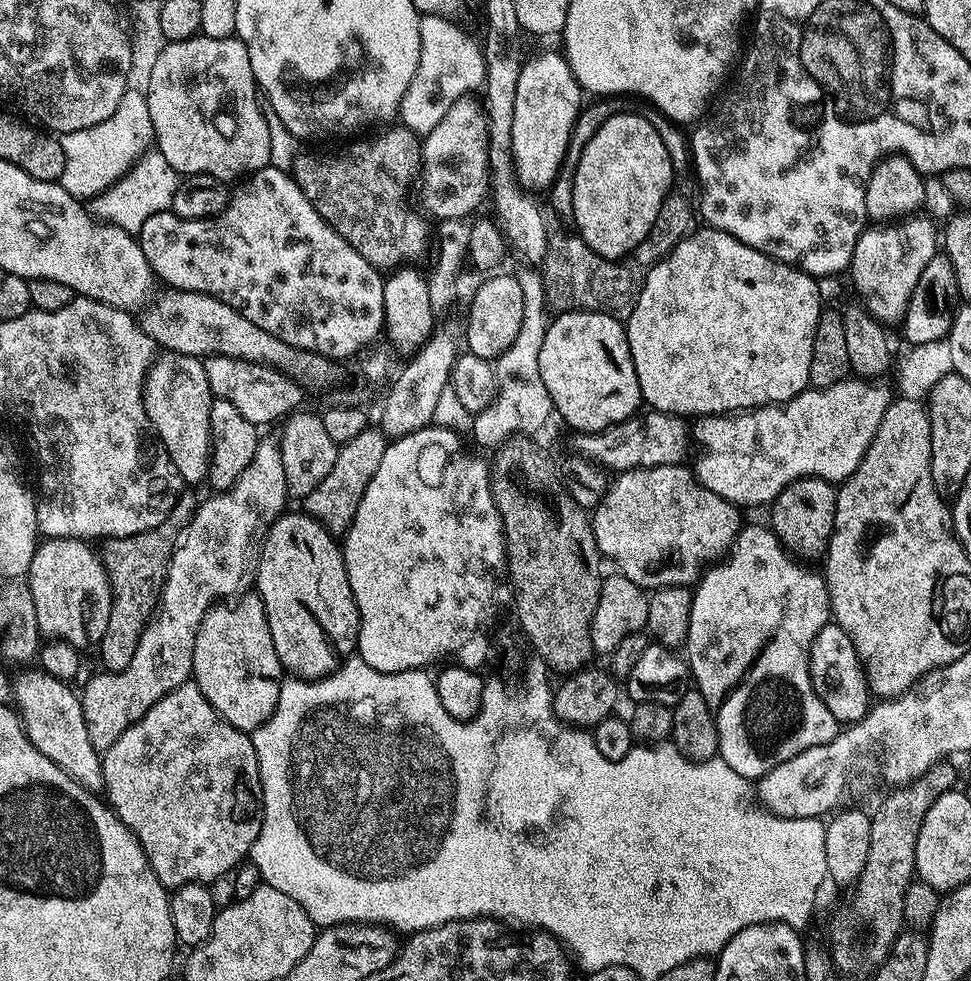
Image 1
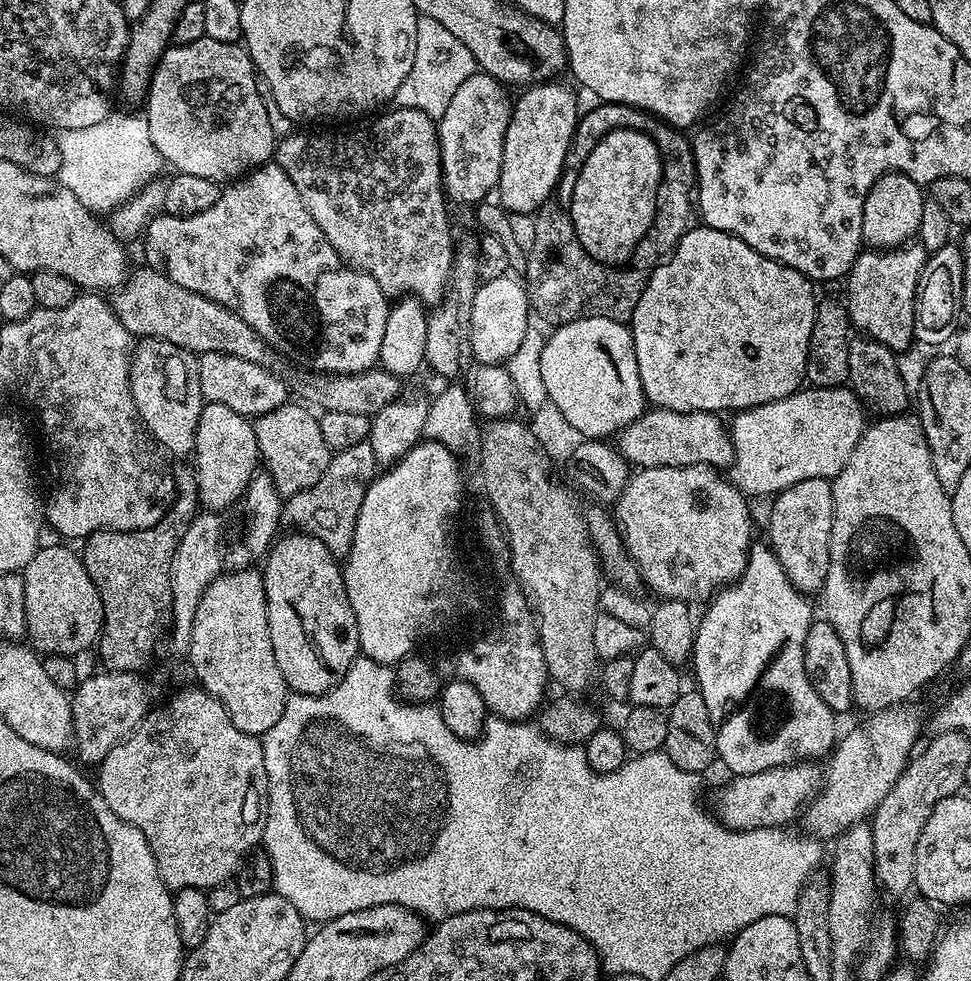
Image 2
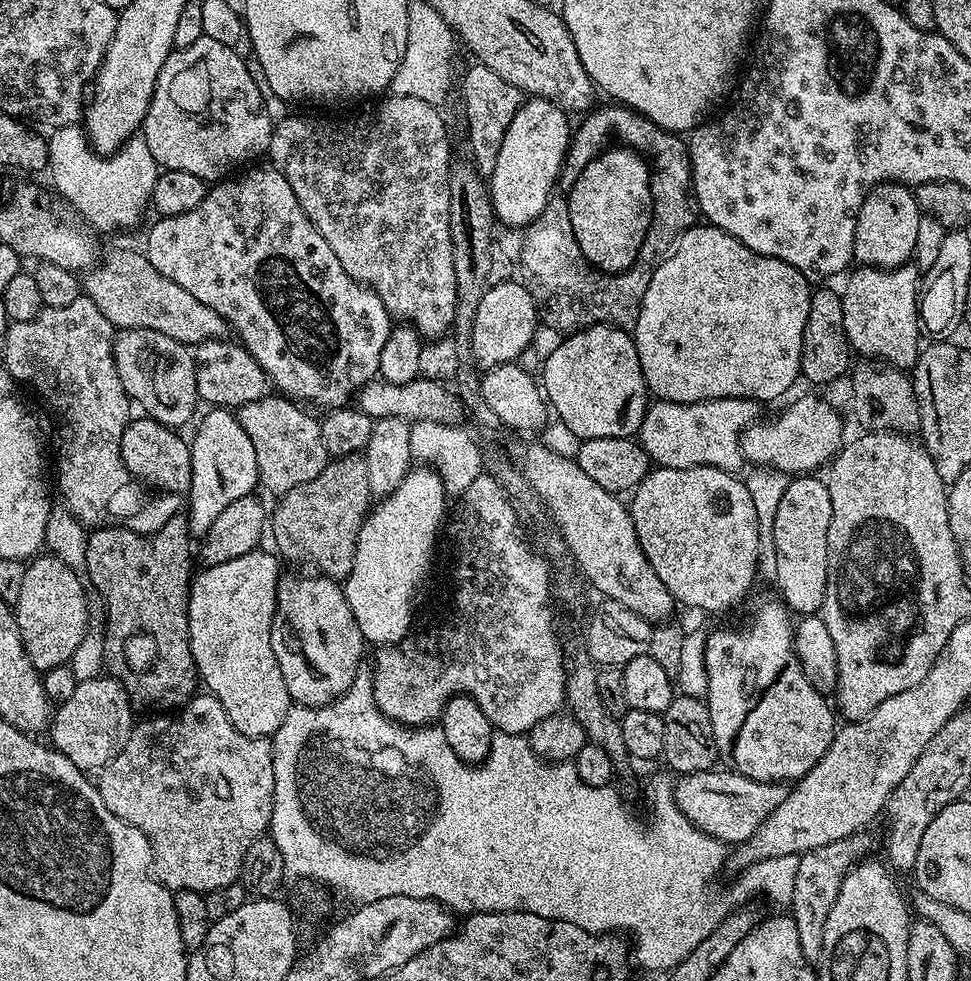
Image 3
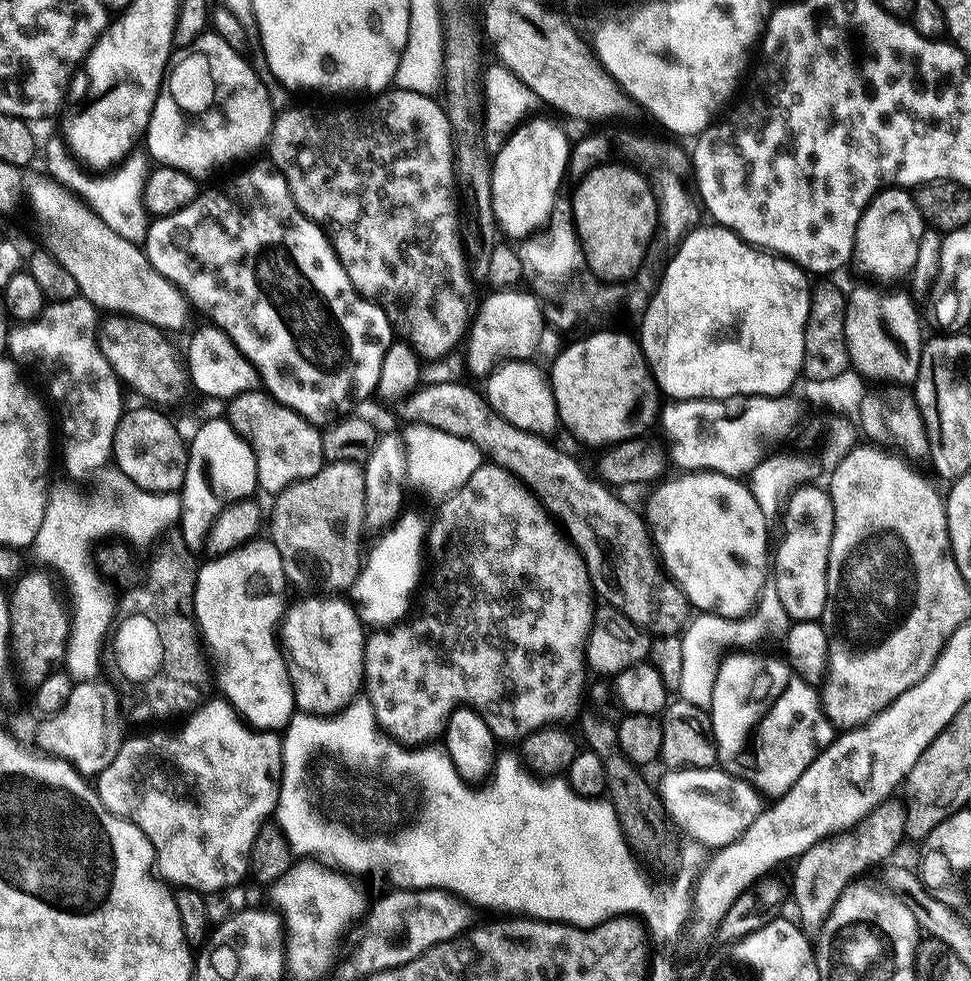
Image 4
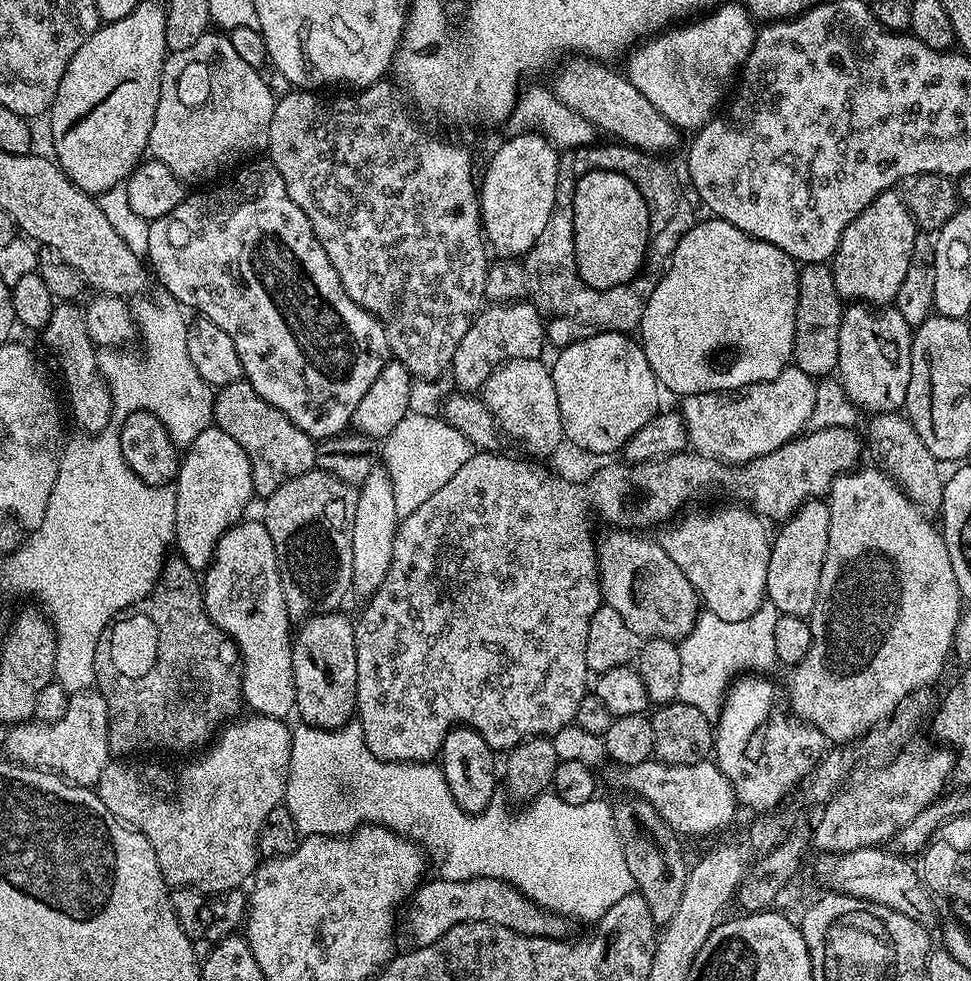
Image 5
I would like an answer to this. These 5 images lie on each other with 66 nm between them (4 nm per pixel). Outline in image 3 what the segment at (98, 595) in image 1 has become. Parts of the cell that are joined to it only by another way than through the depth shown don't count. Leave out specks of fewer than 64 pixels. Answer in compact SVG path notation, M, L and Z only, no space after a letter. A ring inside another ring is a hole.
M51 554L37 555L24 569L14 615L26 654L41 674L59 664L68 664L84 637L84 619L88 616L88 604L84 601L86 584L76 577L76 572L73 565Z

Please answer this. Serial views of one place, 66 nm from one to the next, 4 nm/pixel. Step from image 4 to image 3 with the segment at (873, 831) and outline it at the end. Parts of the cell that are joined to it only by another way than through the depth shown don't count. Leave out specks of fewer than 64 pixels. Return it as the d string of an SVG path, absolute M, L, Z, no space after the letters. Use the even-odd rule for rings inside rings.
M862 836L848 837L826 846L813 849L800 856L798 873L795 874L794 894L790 901L790 915L798 930L799 942L804 957L810 962L819 961L822 950L822 934L825 933L826 918L838 896L841 882L853 864L863 855L866 842Z

